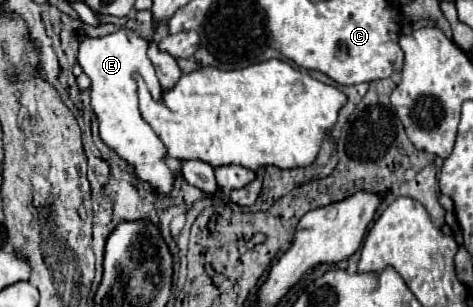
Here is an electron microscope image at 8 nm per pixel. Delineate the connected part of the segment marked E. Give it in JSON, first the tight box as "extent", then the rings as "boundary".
{"extent":[76,29,178,193],"boundary":[[[84,29],[76,31],[76,41],[78,41],[78,55],[76,55],[76,63],[84,69],[84,73],[90,77],[92,85],[92,109],[98,117],[100,123],[100,137],[106,145],[110,145],[120,157],[124,157],[136,171],[136,177],[142,181],[152,183],[158,191],[168,193],[172,189],[172,177],[178,173],[178,165],[168,165],[168,157],[166,157],[166,149],[162,145],[162,141],[158,139],[158,135],[150,129],[150,125],[142,119],[140,109],[138,109],[138,93],[136,93],[136,79],[134,75],[140,75],[146,83],[148,89],[152,93],[152,97],[160,97],[162,87],[158,83],[158,77],[154,73],[154,65],[150,63],[146,49],[148,49],[148,41],[142,39],[134,29],[118,29],[114,33],[108,33],[104,37],[90,37],[86,35]]]}

